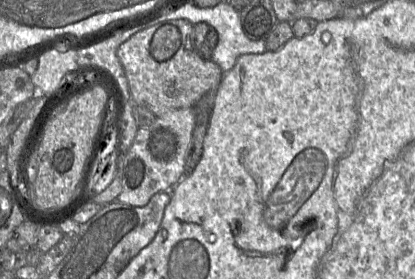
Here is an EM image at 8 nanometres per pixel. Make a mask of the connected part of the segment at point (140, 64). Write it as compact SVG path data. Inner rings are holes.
M186 19L167 20L145 28L122 43L117 51L128 80L131 97L135 104L149 109L157 116L180 108L195 107L208 92L216 91L223 74L212 60L202 60L194 46L194 25Z

